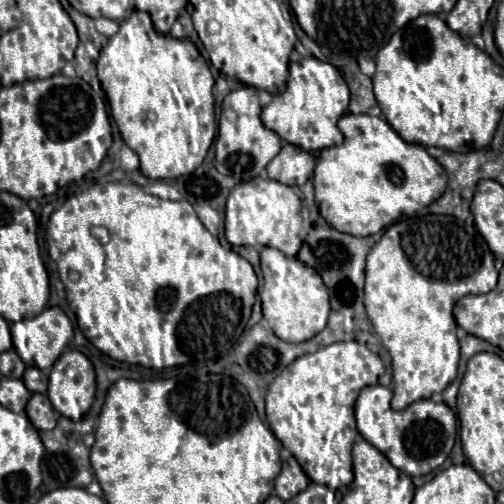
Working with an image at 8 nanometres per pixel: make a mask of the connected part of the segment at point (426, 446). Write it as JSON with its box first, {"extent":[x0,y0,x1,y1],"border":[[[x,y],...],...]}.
{"extent":[356,386,456,476],"border":[[[366,386],[360,390],[356,400],[356,424],[358,432],[366,442],[376,446],[388,460],[408,472],[410,476],[420,476],[436,470],[448,458],[456,440],[456,416],[444,402],[418,400],[406,410],[394,412],[390,408],[392,390],[386,386]]]}

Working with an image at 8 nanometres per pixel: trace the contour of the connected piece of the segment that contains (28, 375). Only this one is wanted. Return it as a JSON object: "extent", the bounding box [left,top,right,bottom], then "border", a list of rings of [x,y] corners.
{"extent":[22,366,48,394],"border":[[[28,366],[22,380],[30,392],[42,392],[44,394],[48,390],[48,376],[44,370],[40,370],[36,366]]]}

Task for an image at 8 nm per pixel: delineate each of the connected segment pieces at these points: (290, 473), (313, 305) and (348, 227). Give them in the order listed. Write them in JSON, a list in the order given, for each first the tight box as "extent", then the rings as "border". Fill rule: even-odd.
[{"extent":[274,456,308,500],"border":[[[290,456],[284,466],[280,476],[274,482],[274,490],[280,496],[280,500],[290,500],[292,496],[296,496],[298,492],[302,492],[308,486],[308,476],[304,474],[304,470],[300,468],[300,464],[296,462],[294,456]]]},{"extent":[260,248,330,342],"border":[[[262,248],[260,264],[264,276],[264,290],[260,294],[262,310],[272,332],[276,332],[280,340],[304,342],[316,336],[320,330],[324,330],[330,314],[330,302],[328,288],[322,282],[320,274],[314,268],[300,262],[298,258],[284,256],[276,248]]]},{"extent":[312,112,448,236],"border":[[[348,112],[338,120],[338,128],[344,134],[344,142],[320,152],[312,179],[320,214],[338,232],[350,236],[376,234],[382,228],[398,222],[402,216],[412,216],[414,212],[430,206],[444,194],[448,182],[444,168],[426,152],[424,146],[404,142],[384,118]]]}]

